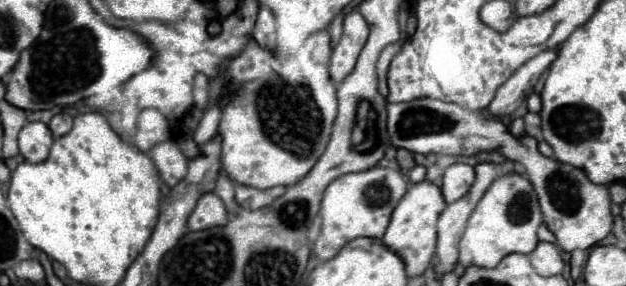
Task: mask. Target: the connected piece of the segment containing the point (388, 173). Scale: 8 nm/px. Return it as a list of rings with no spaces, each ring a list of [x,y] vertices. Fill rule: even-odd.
[[[375,166],[365,172],[345,174],[327,186],[321,202],[321,232],[315,240],[313,252],[319,260],[333,258],[349,240],[359,236],[369,236],[373,240],[381,240],[385,228],[389,226],[393,208],[399,204],[403,194],[407,192],[405,176],[399,170],[389,170]]]

